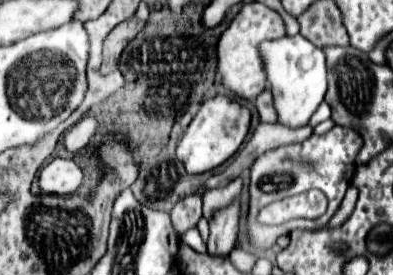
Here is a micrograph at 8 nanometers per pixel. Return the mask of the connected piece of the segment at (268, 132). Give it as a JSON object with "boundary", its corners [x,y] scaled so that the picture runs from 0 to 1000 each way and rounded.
{"boundary":[[[664,447],[639,505],[598,556],[598,571],[588,578],[583,607],[557,629],[557,636],[542,636],[527,665],[527,680],[562,680],[562,673],[578,673],[588,651],[603,644],[603,629],[613,629],[618,615],[639,607],[639,593],[674,549],[684,542],[700,542],[700,535],[715,535],[715,527],[740,527],[740,520],[761,520],[771,505],[781,505],[791,491],[791,462],[776,455],[766,469],[735,469],[735,462],[720,462],[710,447]]]}

